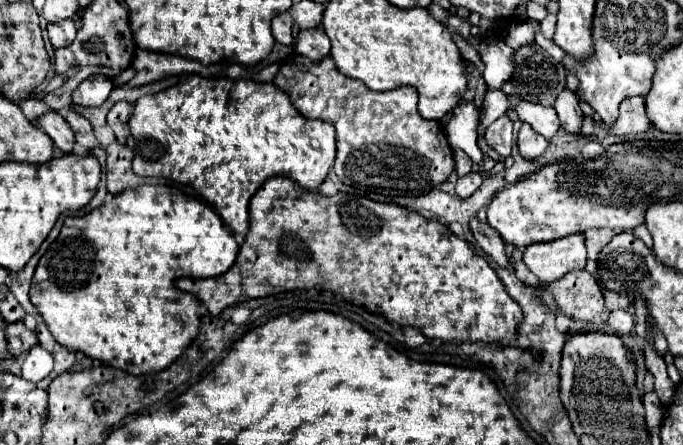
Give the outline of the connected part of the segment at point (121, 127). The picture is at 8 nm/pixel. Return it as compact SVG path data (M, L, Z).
M121 100L121 102L117 102L117 104L109 110L109 114L107 114L107 124L113 128L117 140L123 142L123 144L127 142L127 136L129 136L127 120L129 120L129 116L131 116L131 110L133 110L133 104Z

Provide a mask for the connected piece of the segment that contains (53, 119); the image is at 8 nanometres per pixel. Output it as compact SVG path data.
M45 112L45 116L41 116L41 120L37 122L37 126L49 134L49 138L55 142L55 146L61 152L71 152L75 138L73 138L73 130L69 128L69 124L65 122L65 118L59 112Z

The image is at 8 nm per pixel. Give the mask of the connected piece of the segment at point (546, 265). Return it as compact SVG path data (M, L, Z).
M573 234L553 242L531 244L525 248L523 262L541 282L557 280L571 270L585 268L587 262L585 238L583 234Z

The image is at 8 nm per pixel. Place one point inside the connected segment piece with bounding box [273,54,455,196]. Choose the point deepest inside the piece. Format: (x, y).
(383, 144)

